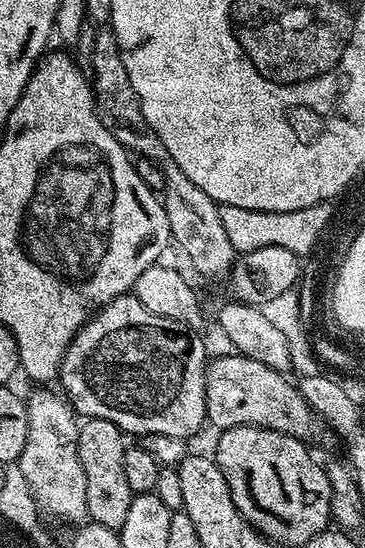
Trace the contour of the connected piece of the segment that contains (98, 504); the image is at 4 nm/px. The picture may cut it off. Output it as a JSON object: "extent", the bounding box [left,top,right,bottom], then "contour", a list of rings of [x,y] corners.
{"extent":[78,418,134,530],"contour":[[[88,418],[80,424],[78,434],[78,458],[82,462],[82,471],[86,474],[86,506],[88,520],[93,524],[101,524],[117,530],[126,522],[126,510],[130,510],[130,502],[134,493],[126,483],[126,473],[122,466],[126,447],[125,433],[120,431],[114,422]]]}

